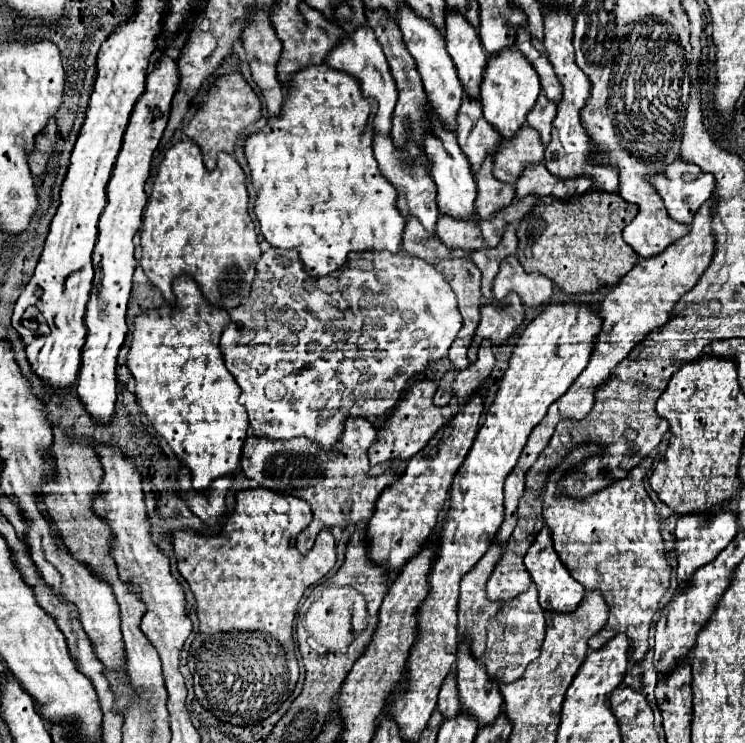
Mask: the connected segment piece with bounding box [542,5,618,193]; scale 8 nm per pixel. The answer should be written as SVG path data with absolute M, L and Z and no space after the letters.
M544 5L542 15L544 15L544 47L546 47L546 53L552 61L552 65L554 65L554 71L564 87L562 99L558 103L558 115L552 121L552 141L546 145L544 165L548 165L548 171L556 173L556 177L586 175L586 177L594 179L594 187L616 193L618 191L618 169L614 165L596 165L596 163L590 165L588 163L592 159L592 155L596 153L596 147L594 147L594 141L588 139L586 129L582 127L580 109L582 109L584 101L588 99L590 81L574 61L574 47L572 47L574 17L572 17L572 11L568 7L560 7L560 5L552 5L552 7Z

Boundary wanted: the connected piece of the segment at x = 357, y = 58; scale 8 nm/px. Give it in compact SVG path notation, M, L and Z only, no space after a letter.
M360 27L360 29L356 29L356 33L346 33L344 31L342 37L340 37L340 43L336 45L336 49L332 49L328 53L328 57L324 61L326 61L326 65L330 65L330 67L334 67L338 71L350 73L350 75L354 75L360 81L362 95L364 97L374 97L378 101L378 105L380 105L378 113L376 113L376 119L374 119L376 131L378 133L390 133L392 111L394 111L394 105L398 101L398 91L394 87L386 55L382 51L380 43L376 41L374 31L370 27Z

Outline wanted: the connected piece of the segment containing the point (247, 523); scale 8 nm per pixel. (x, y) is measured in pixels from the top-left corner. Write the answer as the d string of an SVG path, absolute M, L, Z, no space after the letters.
M256 487L236 495L234 515L222 527L224 539L208 539L194 529L172 531L178 571L194 593L196 615L200 621L200 633L192 641L188 655L196 699L220 721L232 725L254 725L256 721L264 721L264 717L270 717L294 691L298 681L298 661L292 631L298 601L312 583L320 581L336 565L336 541L328 528L318 534L310 553L298 553L296 535L300 529L308 527L310 521L312 511L306 501Z

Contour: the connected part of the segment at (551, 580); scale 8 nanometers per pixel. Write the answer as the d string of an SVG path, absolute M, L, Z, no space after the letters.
M544 527L534 543L530 545L526 557L524 557L524 565L528 569L528 573L532 575L536 587L538 587L538 593L540 593L540 605L544 611L558 611L558 613L570 613L574 611L580 601L584 599L586 595L586 589L568 573L566 567L562 567L556 551L554 551L554 545L552 545L552 531L548 527Z

